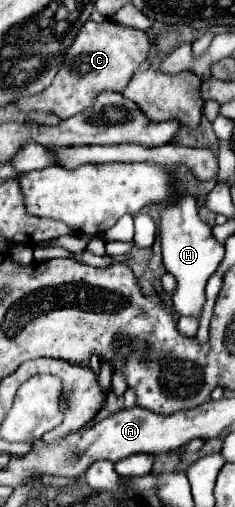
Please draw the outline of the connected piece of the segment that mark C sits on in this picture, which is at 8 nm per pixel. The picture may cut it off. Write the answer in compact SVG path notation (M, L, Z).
M87 21L81 33L77 35L77 41L73 41L71 49L67 51L65 61L57 77L49 85L49 89L45 89L45 93L17 101L17 107L25 113L39 109L55 113L59 119L67 119L87 109L93 103L93 97L97 97L97 93L105 89L121 91L133 77L135 69L139 69L141 63L147 59L147 53L149 53L149 37L145 35L145 31L131 29L113 21L105 23Z

